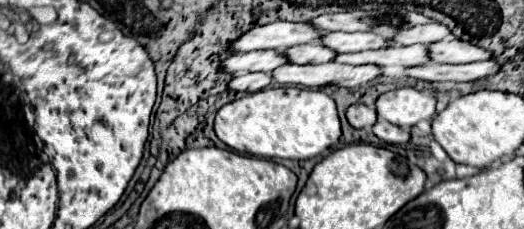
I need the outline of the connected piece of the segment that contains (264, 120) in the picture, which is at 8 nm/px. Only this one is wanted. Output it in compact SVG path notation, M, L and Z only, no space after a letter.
M279 86L247 94L225 104L215 116L213 130L223 144L239 154L305 160L337 144L341 136L341 122L335 102L325 92Z

